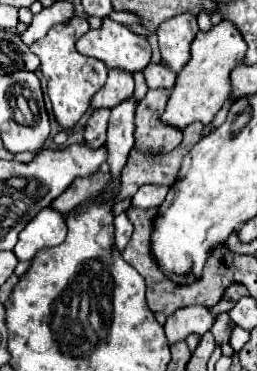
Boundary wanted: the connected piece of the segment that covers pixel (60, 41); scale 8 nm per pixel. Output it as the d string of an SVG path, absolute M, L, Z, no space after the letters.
M74 16L72 20L64 24L56 24L48 30L48 34L40 40L36 40L30 50L40 58L40 70L44 78L48 80L48 96L52 100L54 118L62 128L72 128L88 110L92 96L104 86L108 70L102 62L82 56L76 52L74 44L78 38L82 38L90 30L90 24L84 16Z

